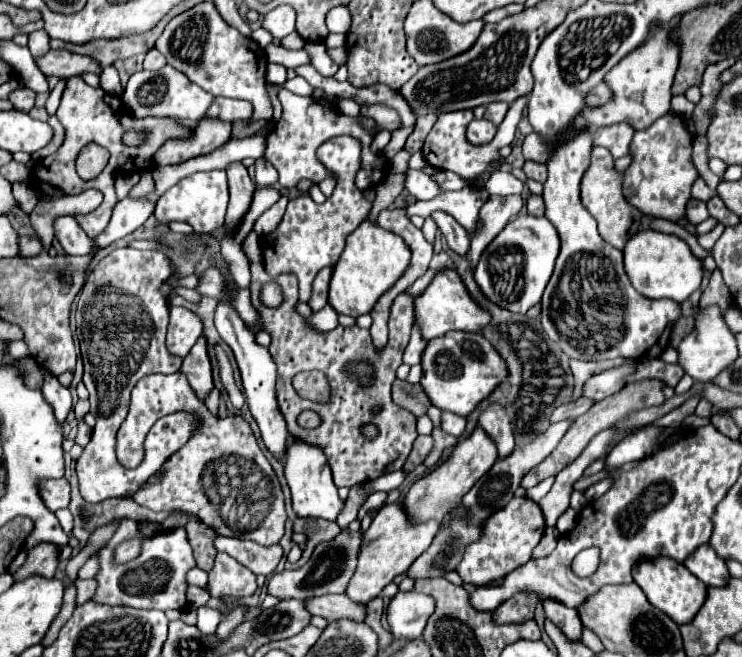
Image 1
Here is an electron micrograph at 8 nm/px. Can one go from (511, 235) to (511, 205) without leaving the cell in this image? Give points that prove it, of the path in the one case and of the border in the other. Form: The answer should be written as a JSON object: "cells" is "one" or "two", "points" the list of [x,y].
{"cells":"two","points":[[473,273],[489,243],[495,240],[495,237],[503,231],[509,221],[512,221],[520,214]]}

